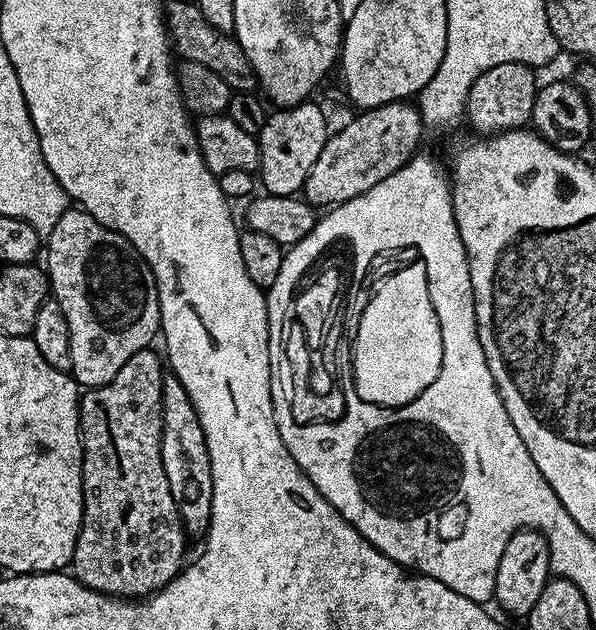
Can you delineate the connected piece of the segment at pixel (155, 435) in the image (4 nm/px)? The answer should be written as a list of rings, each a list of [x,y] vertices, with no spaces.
[[[147,347],[136,351],[120,371],[107,385],[90,387],[81,394],[80,408],[78,410],[78,423],[82,434],[82,526],[80,535],[76,539],[76,551],[72,562],[72,575],[82,585],[95,589],[97,593],[109,593],[112,597],[125,597],[127,599],[145,599],[152,593],[164,588],[172,578],[183,568],[182,556],[186,553],[188,534],[182,528],[182,520],[178,514],[176,503],[172,499],[172,491],[168,491],[168,475],[164,475],[164,463],[160,455],[162,442],[162,378],[164,376],[164,361],[161,356],[153,353],[153,348]]]

